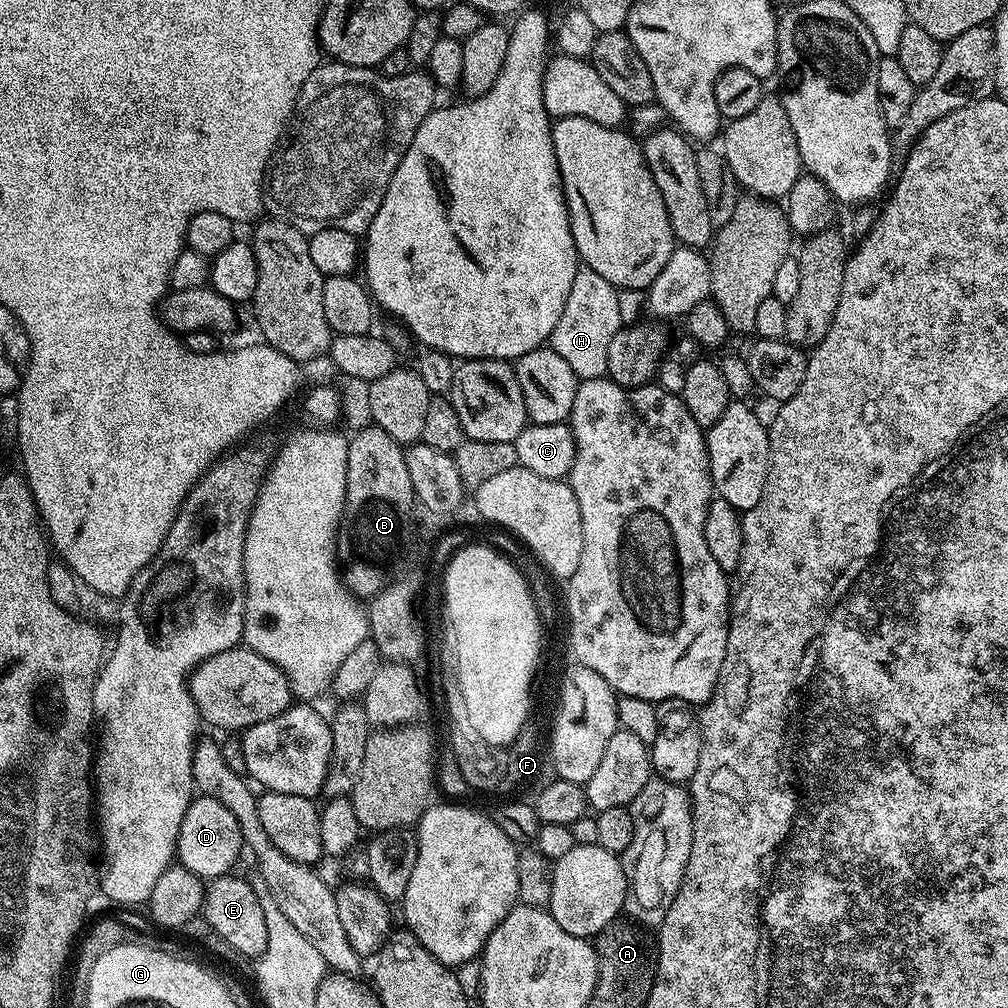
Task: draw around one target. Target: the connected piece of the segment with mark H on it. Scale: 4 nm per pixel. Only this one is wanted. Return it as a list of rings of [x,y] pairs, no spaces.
[[[582,266],[574,274],[566,306],[562,306],[562,318],[558,318],[558,326],[552,331],[550,347],[570,365],[570,370],[574,370],[580,380],[599,380],[607,373],[606,354],[614,334],[622,327],[620,296],[618,289],[606,282],[602,274],[594,274],[594,270]]]

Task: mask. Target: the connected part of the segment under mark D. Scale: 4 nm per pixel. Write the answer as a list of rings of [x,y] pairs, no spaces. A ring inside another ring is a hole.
[[[197,795],[192,805],[186,810],[186,818],[182,818],[182,826],[178,830],[175,859],[190,874],[207,882],[216,876],[227,876],[233,871],[240,851],[246,845],[242,838],[242,830],[238,826],[238,818],[222,802],[209,796]]]

